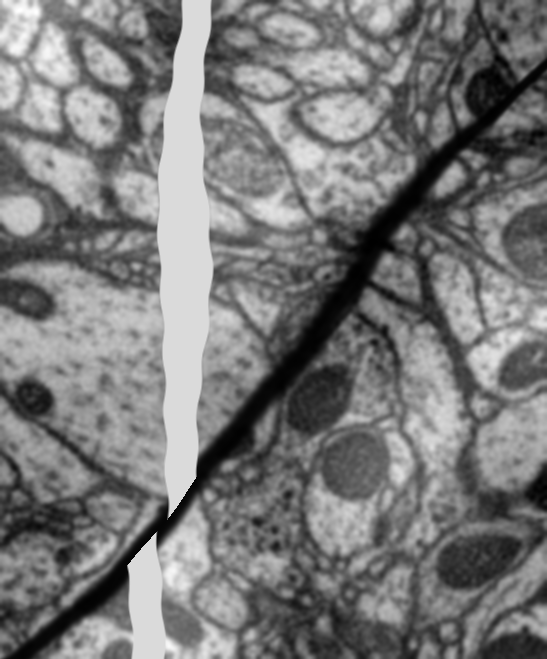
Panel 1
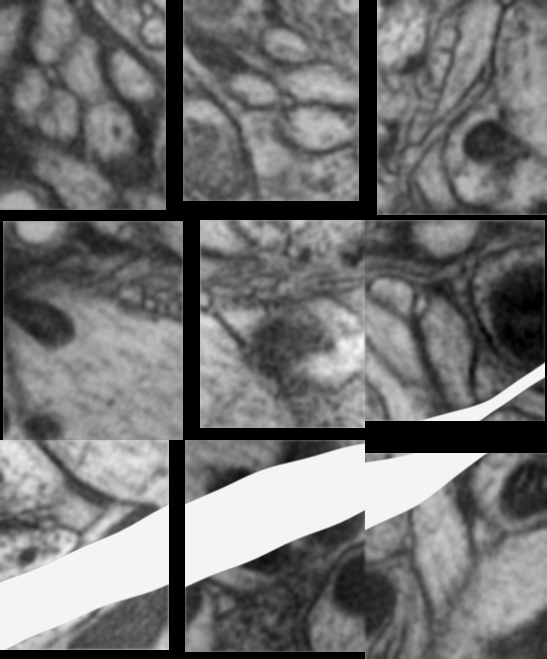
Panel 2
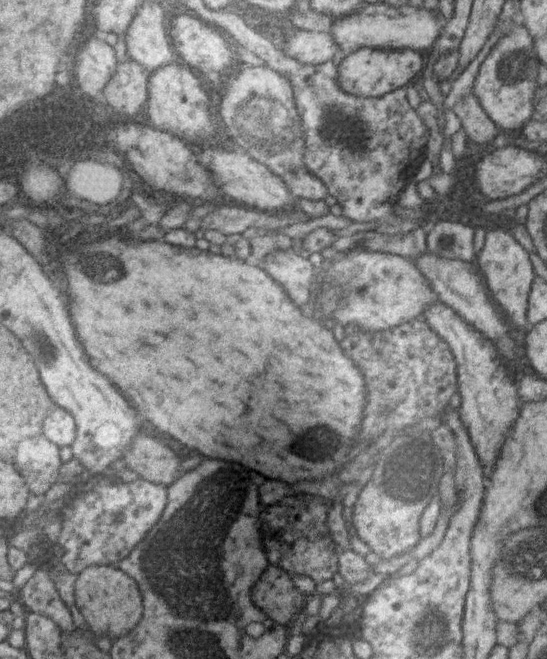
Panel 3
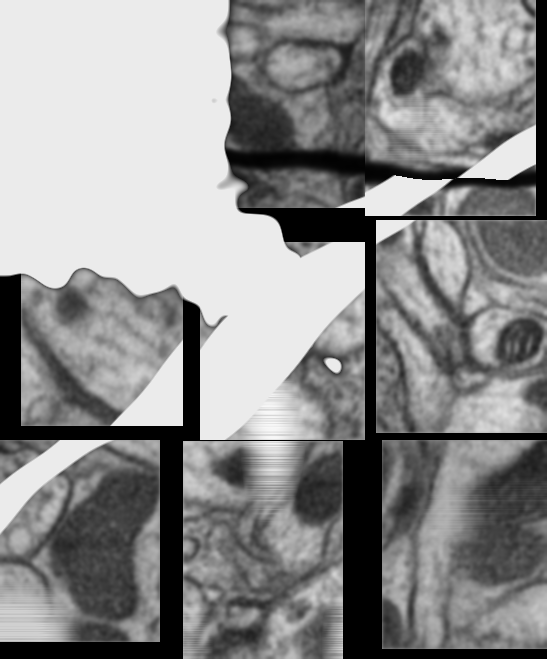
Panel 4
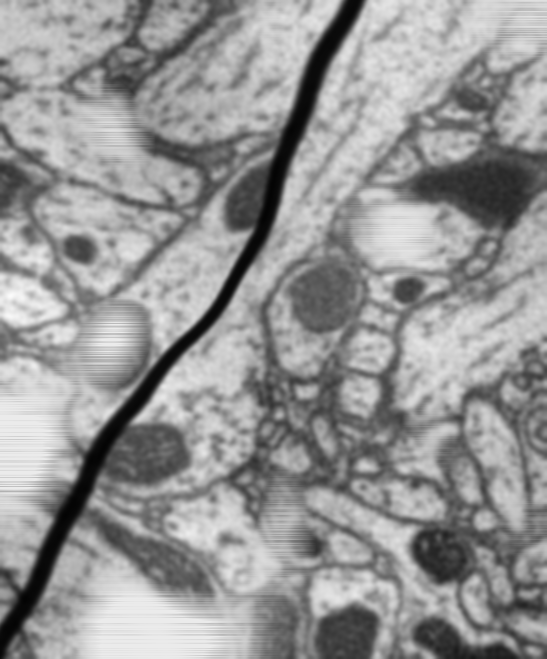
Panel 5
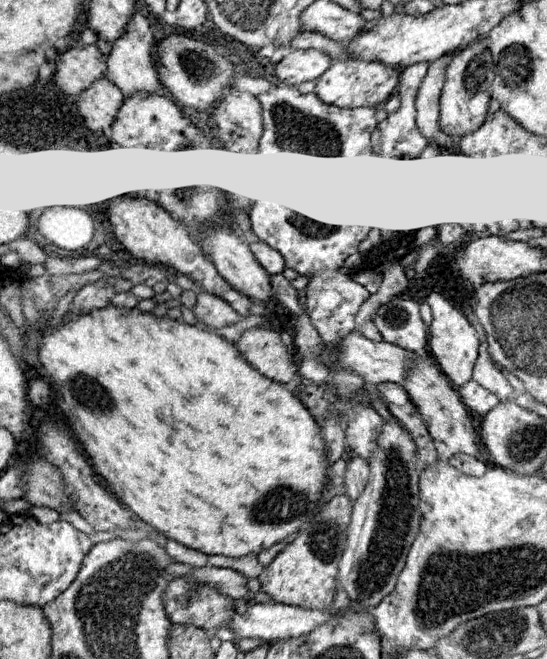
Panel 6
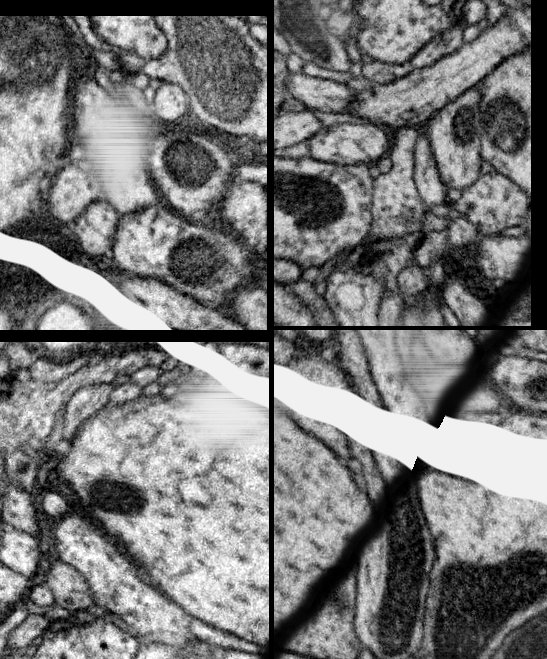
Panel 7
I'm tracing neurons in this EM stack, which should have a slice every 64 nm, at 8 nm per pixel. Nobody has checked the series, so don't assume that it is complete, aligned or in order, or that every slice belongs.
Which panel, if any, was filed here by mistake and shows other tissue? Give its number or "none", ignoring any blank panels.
5

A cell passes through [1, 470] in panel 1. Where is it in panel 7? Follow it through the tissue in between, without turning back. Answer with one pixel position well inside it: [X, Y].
[22, 550]

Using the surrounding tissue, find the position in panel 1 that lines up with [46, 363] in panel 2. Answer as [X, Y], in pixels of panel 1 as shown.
[33, 338]

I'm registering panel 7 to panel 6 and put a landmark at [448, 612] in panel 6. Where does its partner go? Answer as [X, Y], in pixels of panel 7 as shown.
[478, 640]

